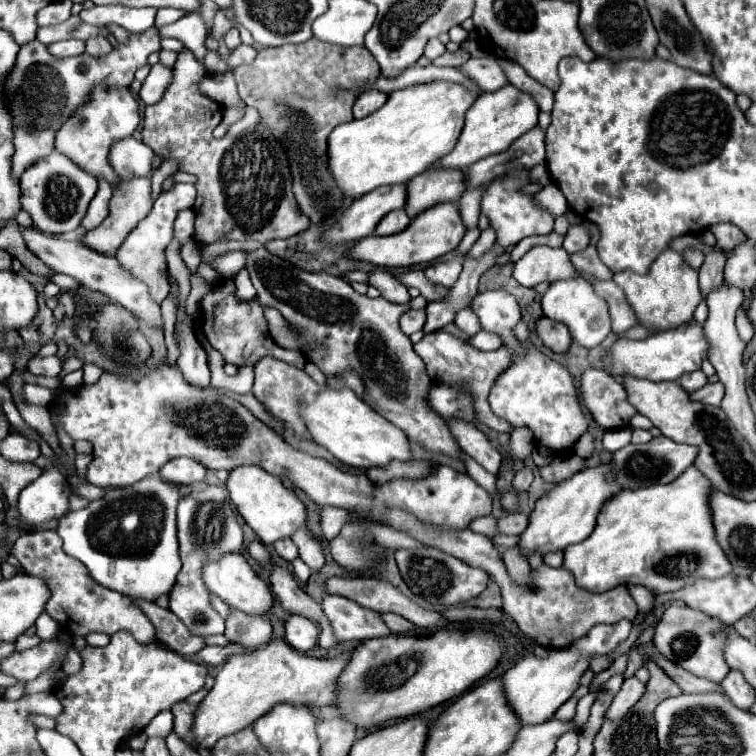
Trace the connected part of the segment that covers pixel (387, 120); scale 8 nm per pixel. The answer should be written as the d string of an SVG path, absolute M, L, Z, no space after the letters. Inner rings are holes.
M426 83L426 87L394 91L384 107L372 115L338 125L328 141L330 171L336 185L346 197L362 197L382 185L408 183L454 149L464 115L476 97L476 91L458 83Z

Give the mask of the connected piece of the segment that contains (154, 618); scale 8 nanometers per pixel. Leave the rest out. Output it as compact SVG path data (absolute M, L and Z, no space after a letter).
M136 599L134 601L136 605L140 605L140 609L150 617L150 621L154 623L156 627L156 637L158 641L166 643L170 649L174 649L176 653L180 655L194 655L198 653L202 647L206 647L204 643L204 637L198 637L198 635L192 635L186 625L180 623L180 619L168 611L168 609L162 609L154 603L148 603L148 601L142 601L142 599Z

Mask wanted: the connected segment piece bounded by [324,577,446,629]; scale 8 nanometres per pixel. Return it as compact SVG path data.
M330 577L324 583L324 591L330 593L330 595L342 595L346 599L352 599L352 601L356 601L358 605L362 605L366 609L376 607L372 611L378 611L378 613L396 613L396 615L402 615L404 619L408 619L416 627L438 629L440 625L446 625L446 621L438 613L422 609L420 605L416 605L414 601L410 601L404 593L400 593L392 583L388 583L384 579L378 579L378 577L366 577L366 579L340 579L340 577Z

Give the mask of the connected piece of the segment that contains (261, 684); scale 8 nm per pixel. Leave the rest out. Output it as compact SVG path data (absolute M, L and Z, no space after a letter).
M272 639L266 647L250 653L232 655L216 675L216 683L200 703L194 719L194 749L210 749L226 735L232 735L252 725L260 715L266 715L278 703L304 705L304 707L336 707L336 683L352 651L340 653L334 659L308 657L282 639Z

